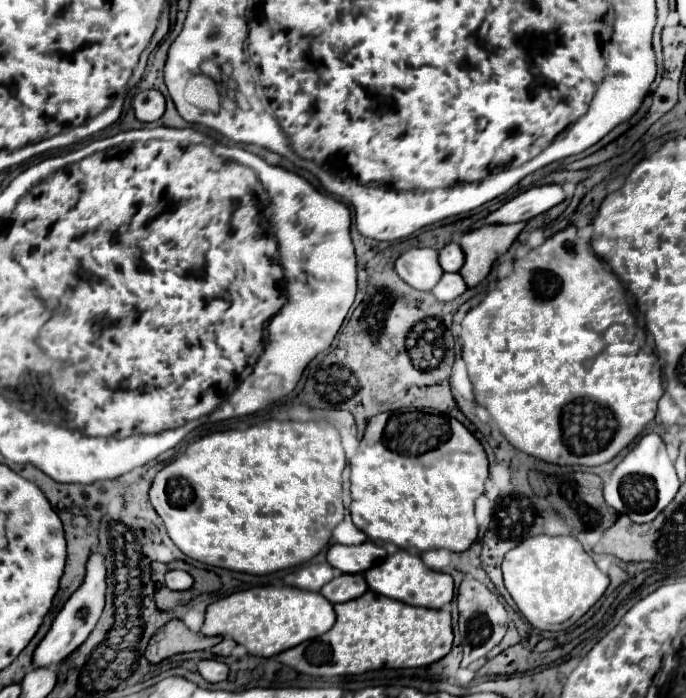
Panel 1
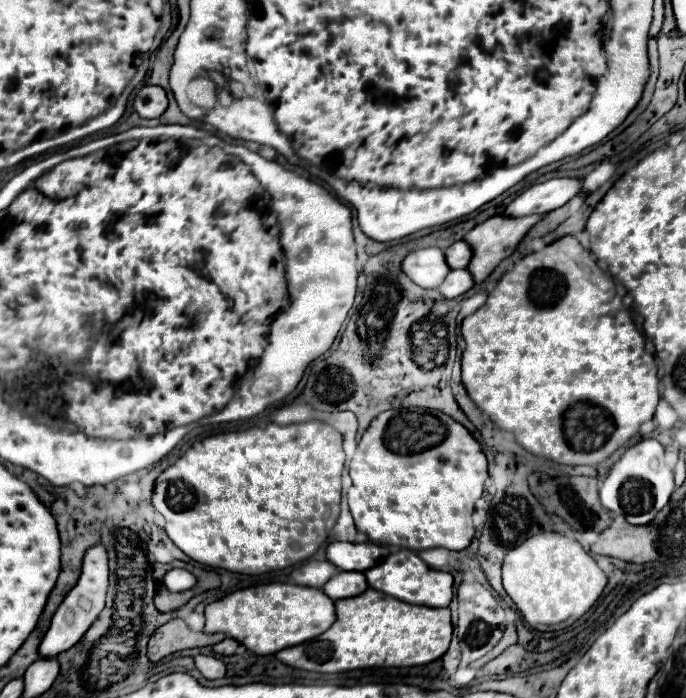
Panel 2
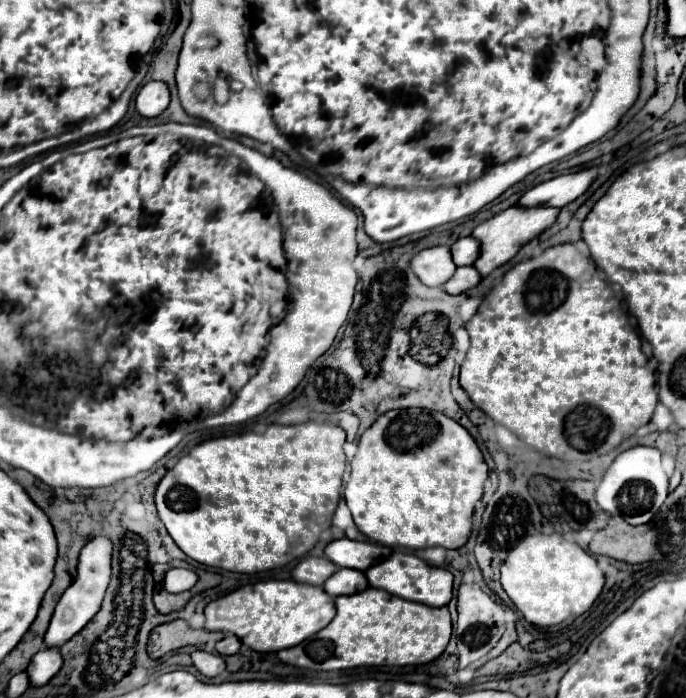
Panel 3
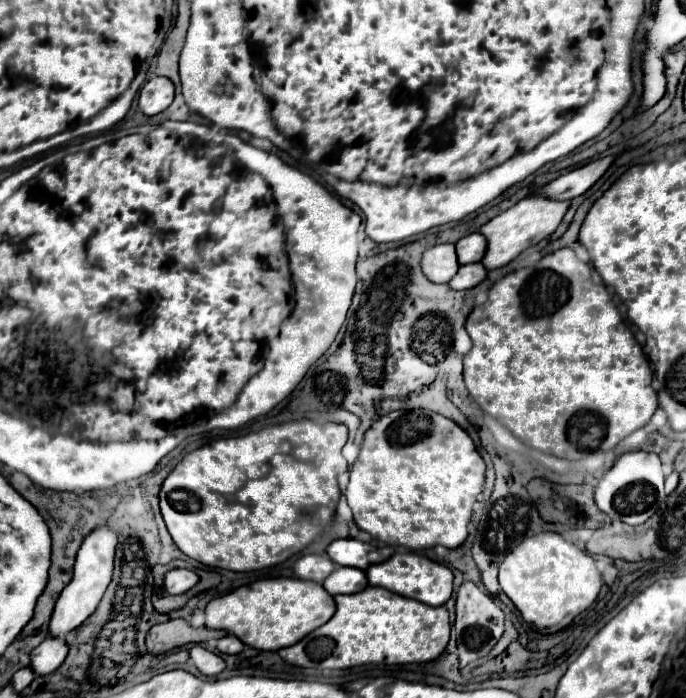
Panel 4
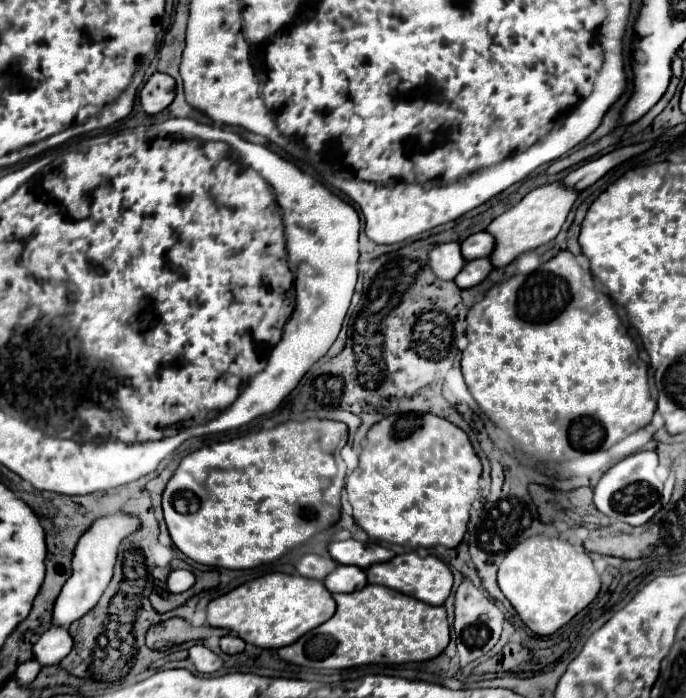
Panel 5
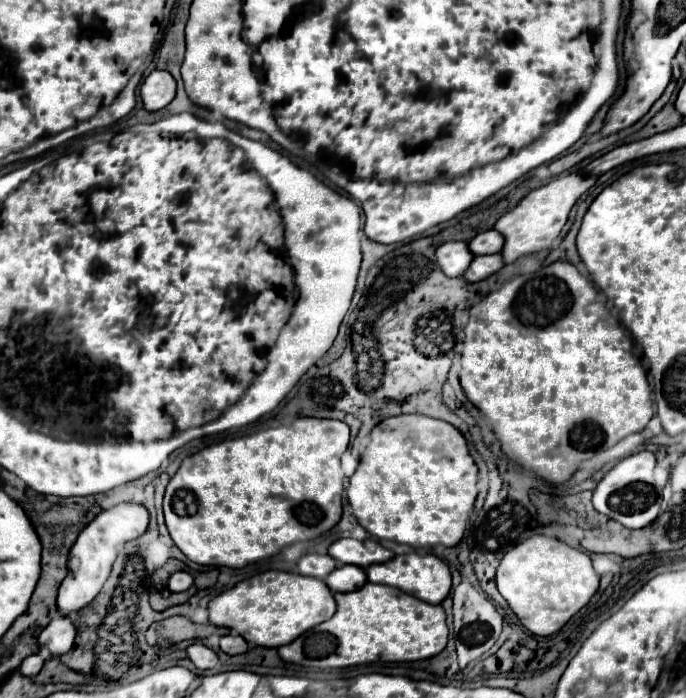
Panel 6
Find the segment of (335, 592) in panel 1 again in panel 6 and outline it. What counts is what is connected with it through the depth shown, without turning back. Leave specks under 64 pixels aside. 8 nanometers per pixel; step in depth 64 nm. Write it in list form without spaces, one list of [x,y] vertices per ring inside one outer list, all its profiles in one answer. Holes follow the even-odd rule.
[[[348,564],[330,572],[324,578],[324,582],[332,592],[352,592],[366,584],[366,572],[362,568],[354,568]]]

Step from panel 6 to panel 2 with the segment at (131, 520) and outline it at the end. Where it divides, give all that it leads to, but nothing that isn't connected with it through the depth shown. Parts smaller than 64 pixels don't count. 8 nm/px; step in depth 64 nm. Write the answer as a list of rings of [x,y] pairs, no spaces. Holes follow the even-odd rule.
[[[98,544],[86,552],[84,564],[82,564],[82,576],[78,584],[68,592],[62,606],[58,606],[52,618],[52,624],[40,644],[40,650],[38,650],[40,658],[56,658],[60,652],[72,648],[76,642],[82,640],[86,630],[92,626],[92,622],[98,618],[98,614],[104,608],[106,588],[108,588],[108,556],[106,556],[106,548]]]

